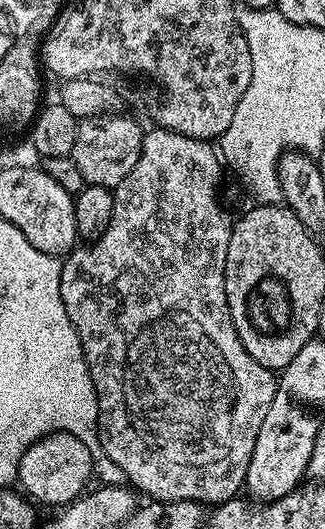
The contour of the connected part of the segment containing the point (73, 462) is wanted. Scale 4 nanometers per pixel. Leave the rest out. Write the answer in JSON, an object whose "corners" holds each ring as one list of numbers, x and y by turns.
{"corners":[[56,431,32,443,23,453,17,470,20,490,30,500,38,504,50,503,51,506,57,507,56,509,64,508,73,500,81,498,90,486,89,479,93,478,91,449,87,449,87,445,79,441,79,437,66,431]]}

